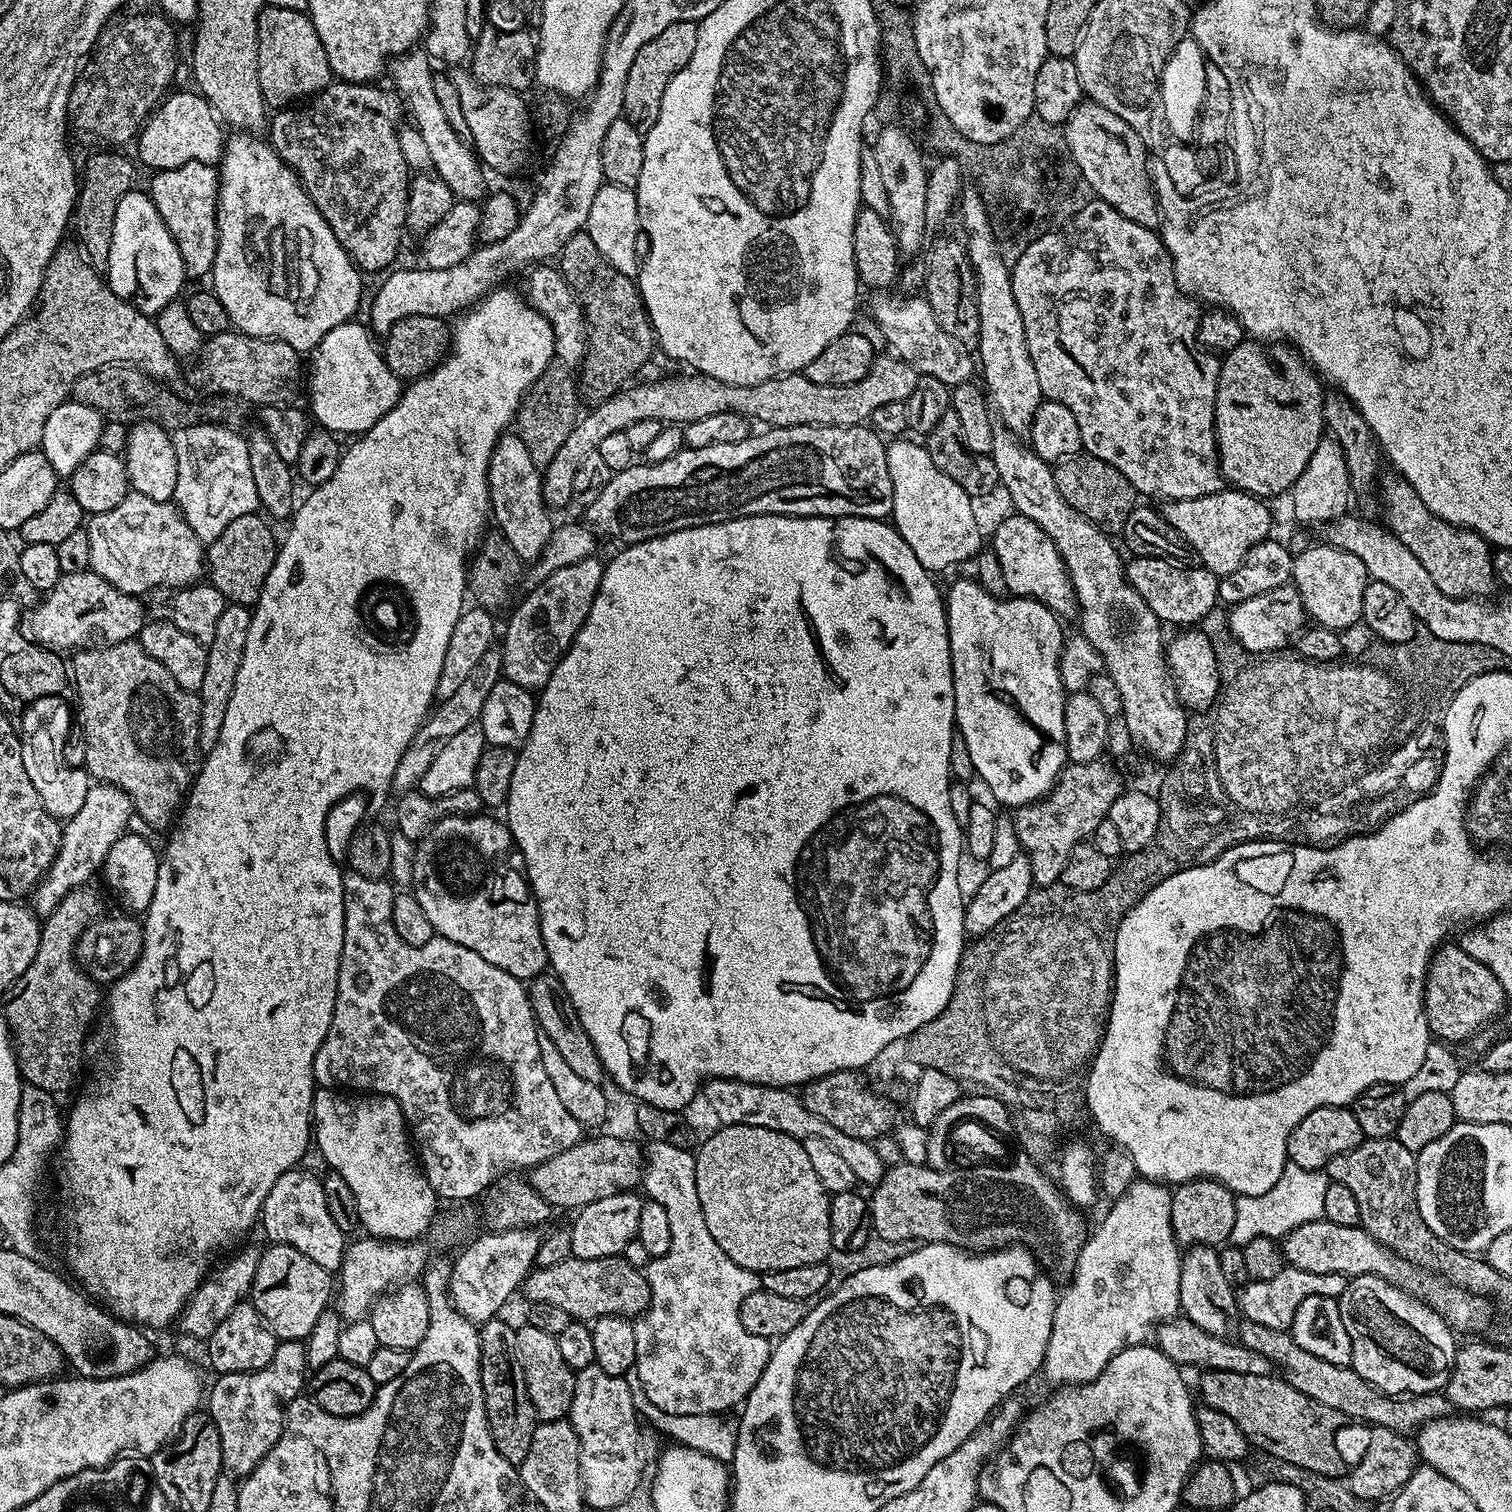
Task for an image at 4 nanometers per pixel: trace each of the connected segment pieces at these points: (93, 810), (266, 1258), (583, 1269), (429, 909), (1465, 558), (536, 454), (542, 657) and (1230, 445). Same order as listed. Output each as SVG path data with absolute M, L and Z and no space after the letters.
M93 783L86 794L86 802L82 802L78 814L74 814L63 825L60 834L60 849L54 862L43 873L41 882L30 896L30 907L37 916L49 916L60 902L75 888L85 887L92 875L101 871L104 859L110 848L118 842L129 827L128 819L133 819L132 800L122 789L113 784Z
M269 1243L260 1253L250 1303L276 1333L277 1341L307 1341L318 1318L327 1313L334 1296L334 1276L294 1246Z
M623 1255L594 1258L593 1260L570 1258L566 1262L558 1262L558 1266L536 1268L529 1272L528 1277L524 1280L522 1285L523 1295L528 1295L532 1304L559 1306L561 1310L566 1310L566 1314L573 1321L591 1322L603 1316L639 1318L644 1315L650 1302L648 1278L641 1269L639 1272L630 1261L624 1259Z
M484 815L444 816L429 828L425 836L420 837L416 844L416 857L414 858L414 895L418 898L418 902L422 902L422 910L426 910L426 918L430 918L437 937L454 942L458 946L466 946L466 950L474 950L474 954L482 954L482 958L486 958L486 962L506 970L521 982L527 982L534 979L539 972L543 972L548 968L548 955L546 954L546 946L540 929L540 912L536 908L536 897L533 896L532 888L528 885L528 877L524 871L524 859L516 846L516 841L513 840L512 834L508 830L507 823L500 821L499 824L492 817L495 815Z
M1391 474L1379 481L1380 500L1384 503L1383 523L1388 531L1395 534L1398 542L1426 566L1430 578L1434 578L1434 586L1442 590L1442 594L1452 596L1456 600L1465 598L1488 598L1493 595L1492 587L1497 587L1495 566L1492 565L1493 549L1488 541L1482 539L1477 532L1461 528L1445 520L1440 520L1418 498L1418 494L1410 482L1406 482L1399 474Z
M553 362L546 370L542 370L540 377L529 386L528 392L520 399L514 428L522 442L526 442L530 458L541 470L550 462L554 462L554 454L562 450L562 442L566 442L570 430L574 430L578 413L581 411L580 396L576 393L578 380L572 376L575 376L573 369L567 364Z
M595 555L588 556L582 561L574 562L573 565L554 571L545 581L531 589L524 601L521 599L511 609L507 617L508 625L505 628L503 625L502 628L503 679L529 690L539 690L546 686L546 682L550 682L550 674L554 674L558 662L568 653L568 647L574 642L582 622L586 622L586 614L590 614L590 606L598 594L598 586L602 582L605 566L605 561L598 559Z
M1245 338L1234 350L1223 353L1218 374L1218 394L1214 406L1216 448L1220 451L1220 472L1233 489L1249 492L1251 496L1269 498L1279 492L1287 493L1298 474L1306 470L1310 454L1325 435L1325 385L1321 377L1299 355L1284 356L1280 360L1281 372L1264 360L1264 352L1255 339Z

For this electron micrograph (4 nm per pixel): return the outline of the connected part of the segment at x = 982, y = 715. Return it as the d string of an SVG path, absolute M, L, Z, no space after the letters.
M954 581L952 589L946 592L948 637L954 674L955 727L958 735L966 738L976 776L992 791L991 799L997 805L1005 804L1008 810L1015 810L1023 804L1044 799L1069 763L1063 718L1068 697L1060 673L1060 654L1066 632L1060 629L1061 617L1042 602L1008 598L1001 604L1004 604L1001 608L989 610L989 620L980 620L984 616L982 609L964 608L962 581Z

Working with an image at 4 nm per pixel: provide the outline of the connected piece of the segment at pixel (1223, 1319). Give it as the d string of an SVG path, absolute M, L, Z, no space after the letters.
M1200 1246L1189 1252L1192 1253L1180 1261L1180 1312L1206 1330L1206 1334L1231 1337L1238 1328L1238 1292L1233 1284L1226 1282L1219 1251L1212 1246Z

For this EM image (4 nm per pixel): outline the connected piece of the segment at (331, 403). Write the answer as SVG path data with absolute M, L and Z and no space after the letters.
M349 322L347 324L343 324L342 326L334 326L334 330L330 330L330 334L326 334L326 338L322 338L322 342L318 342L318 346L312 349L310 353L310 359L312 359L312 373L307 373L306 376L306 396L308 392L308 400L312 403L312 412L311 415L314 417L316 415L316 420L321 429L327 430L333 434L341 434L340 432L356 432L352 434L363 434L368 432L374 426L374 422L378 422L378 418L382 418L385 414L392 409L397 402L400 400L400 394L402 391L402 381L399 376L393 374L390 370L390 366L386 366L386 362L384 361L381 349L378 347L377 341L376 344L371 340L373 337L370 335L369 329L367 327L364 328L360 324L356 324L357 322Z

